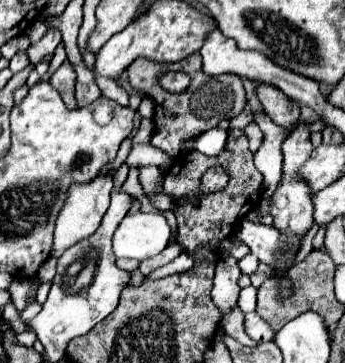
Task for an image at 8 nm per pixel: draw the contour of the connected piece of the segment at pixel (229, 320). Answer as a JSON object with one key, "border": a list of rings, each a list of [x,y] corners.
{"border":[[[236,305],[230,313],[226,313],[226,315],[222,317],[222,329],[224,329],[230,337],[234,337],[236,341],[240,341],[242,345],[256,345],[256,341],[250,339],[250,337],[246,335],[246,331],[244,331],[244,313],[240,311],[238,305]]]}

